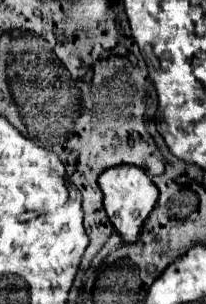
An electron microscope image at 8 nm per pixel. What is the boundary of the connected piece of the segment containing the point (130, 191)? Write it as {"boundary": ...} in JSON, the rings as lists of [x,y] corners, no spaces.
{"boundary":[[[117,165],[115,169],[105,169],[99,175],[99,187],[103,191],[103,205],[113,227],[121,233],[125,241],[137,241],[143,221],[147,219],[159,197],[159,189],[153,185],[147,173],[135,165]]]}

